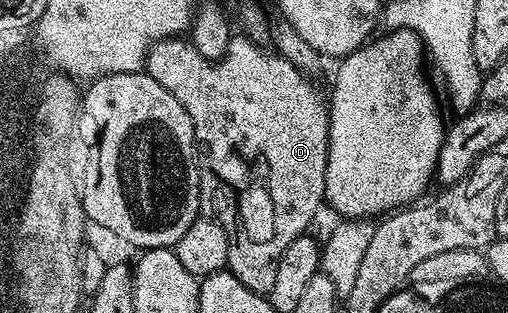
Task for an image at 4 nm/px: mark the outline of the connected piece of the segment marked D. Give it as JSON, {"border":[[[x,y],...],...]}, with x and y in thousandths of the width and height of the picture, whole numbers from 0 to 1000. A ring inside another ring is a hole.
{"border":[[[463,112],[457,115],[439,185],[431,195],[413,195],[388,163],[388,150],[376,144],[374,128],[362,125],[358,115],[327,118],[321,131],[307,131],[289,160],[285,227],[301,252],[309,252],[309,265],[317,265],[317,278],[325,278],[325,291],[333,291],[333,304],[341,304],[341,316],[348,316],[348,329],[356,329],[356,342],[364,342],[364,355],[380,393],[392,521],[392,649],[398,677],[431,706],[435,725],[443,725],[443,751],[451,751],[447,859],[469,898],[482,904],[482,917],[490,917],[490,930],[530,942],[537,930],[539,898],[545,895],[545,840],[553,827],[553,815],[561,815],[561,789],[569,789],[569,776],[577,776],[577,764],[598,754],[610,735],[604,728],[610,725],[612,703],[618,700],[620,677],[628,668],[628,652],[634,658],[640,642],[636,613],[640,610],[644,447],[648,444],[648,380],[644,377],[648,335],[638,313],[636,323],[628,313],[626,291],[604,262],[610,259],[606,236],[585,227],[585,214],[577,214],[577,201],[569,201],[559,182],[549,179],[547,166],[524,169],[518,153],[516,141],[496,131],[484,112]]]}

